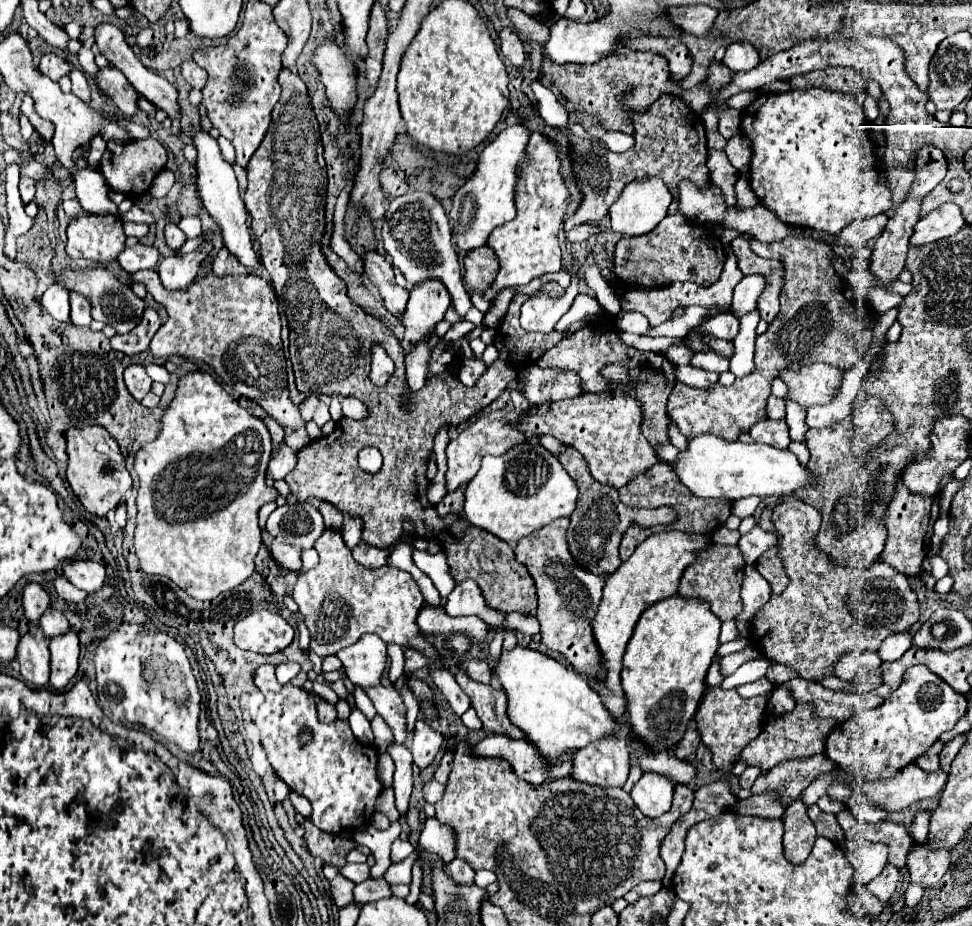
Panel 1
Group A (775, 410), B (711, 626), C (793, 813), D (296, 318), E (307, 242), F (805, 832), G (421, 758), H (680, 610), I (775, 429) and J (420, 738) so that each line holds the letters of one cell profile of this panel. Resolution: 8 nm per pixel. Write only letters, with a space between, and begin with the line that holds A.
A
B H
C F
D E
G J
I

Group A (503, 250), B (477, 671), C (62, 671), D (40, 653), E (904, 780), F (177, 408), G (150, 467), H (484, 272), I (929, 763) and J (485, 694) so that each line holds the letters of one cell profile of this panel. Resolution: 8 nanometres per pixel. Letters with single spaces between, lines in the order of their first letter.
A
B
C
D
E
F G
H
I
J

